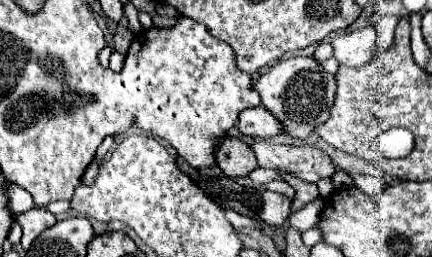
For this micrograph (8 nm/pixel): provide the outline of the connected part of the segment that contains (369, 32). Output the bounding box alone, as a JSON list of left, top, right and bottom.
[333,26,377,66]

